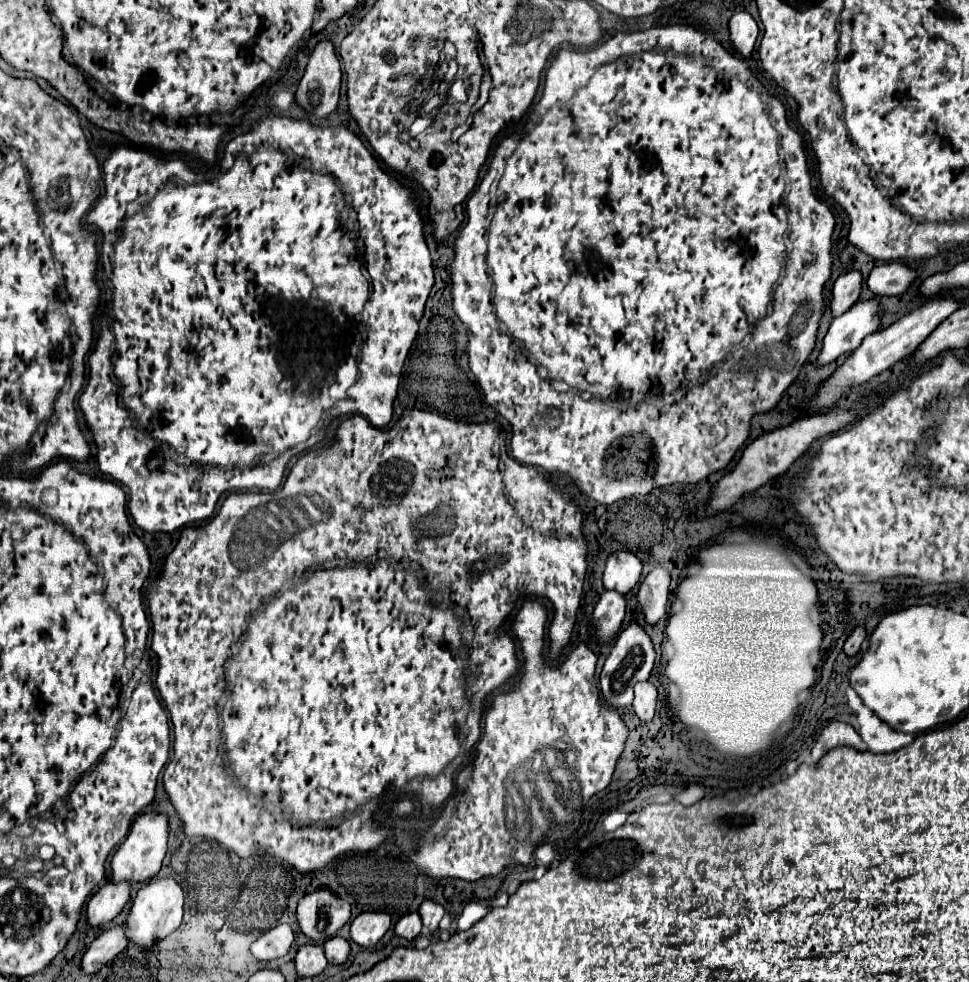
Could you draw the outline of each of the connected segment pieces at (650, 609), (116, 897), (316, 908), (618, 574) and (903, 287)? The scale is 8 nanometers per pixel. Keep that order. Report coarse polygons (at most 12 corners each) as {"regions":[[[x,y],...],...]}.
{"regions":[[[655,568],[643,580],[637,600],[645,620],[665,616],[671,574]],[[107,882],[87,904],[89,926],[111,922],[129,902],[129,882]],[[329,890],[301,898],[297,920],[315,944],[351,918],[351,904]],[[631,552],[607,558],[603,584],[627,594],[641,578],[641,560]],[[881,264],[867,280],[873,294],[907,292],[919,272],[907,264]]]}

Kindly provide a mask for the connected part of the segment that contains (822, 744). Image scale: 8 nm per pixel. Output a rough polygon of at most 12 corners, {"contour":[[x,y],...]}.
{"contour":[[833,720],[813,746],[813,760],[837,746],[865,750],[853,726]]}

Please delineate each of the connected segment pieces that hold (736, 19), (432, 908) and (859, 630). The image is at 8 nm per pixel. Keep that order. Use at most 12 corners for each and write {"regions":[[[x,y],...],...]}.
{"regions":[[[737,12],[729,22],[731,46],[743,56],[759,34],[753,16]],[[433,900],[419,908],[423,926],[429,932],[439,928],[445,908]],[[857,626],[847,638],[843,652],[855,656],[865,640],[865,628]]]}

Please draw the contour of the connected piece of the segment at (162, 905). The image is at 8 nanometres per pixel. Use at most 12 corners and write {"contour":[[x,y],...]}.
{"contour":[[151,878],[127,916],[129,940],[153,946],[183,918],[183,890]]}

